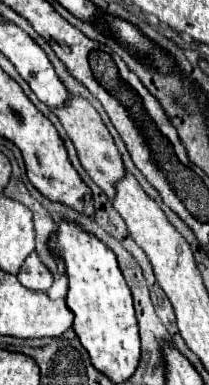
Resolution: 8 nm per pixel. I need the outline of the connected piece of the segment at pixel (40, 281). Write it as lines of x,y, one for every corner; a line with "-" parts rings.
32,252
26,262
22,264
22,270
18,272
18,282
34,292
48,292
48,288
52,286
52,274
46,266
42,266
40,258
36,252

